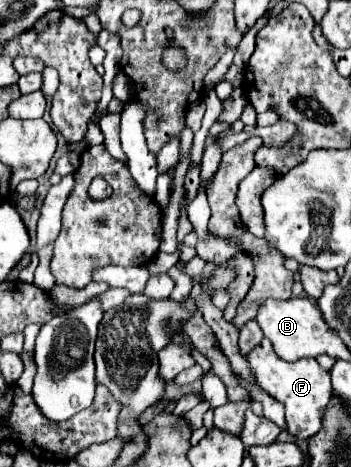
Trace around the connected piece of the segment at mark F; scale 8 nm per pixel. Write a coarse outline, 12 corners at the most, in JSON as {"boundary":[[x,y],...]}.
{"boundary":[[266,338],[248,354],[260,388],[286,406],[298,440],[322,428],[330,374],[286,362]]}

